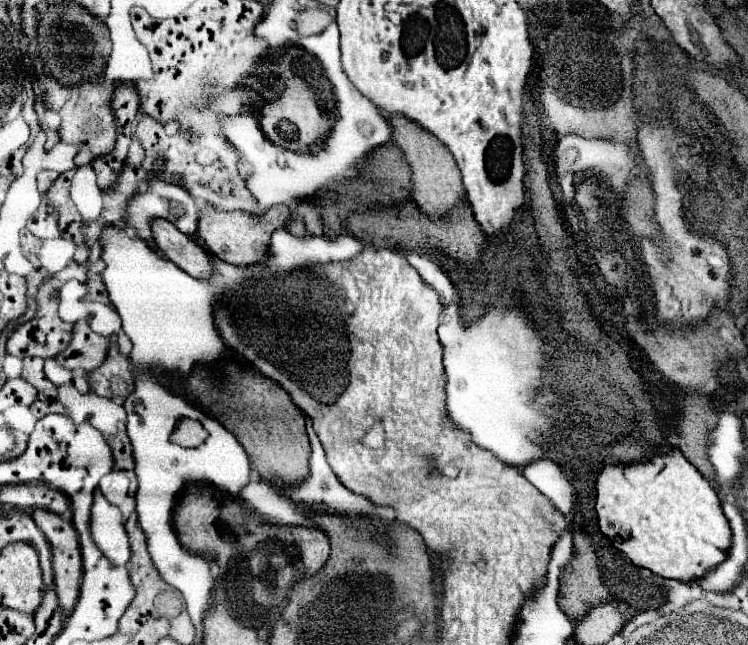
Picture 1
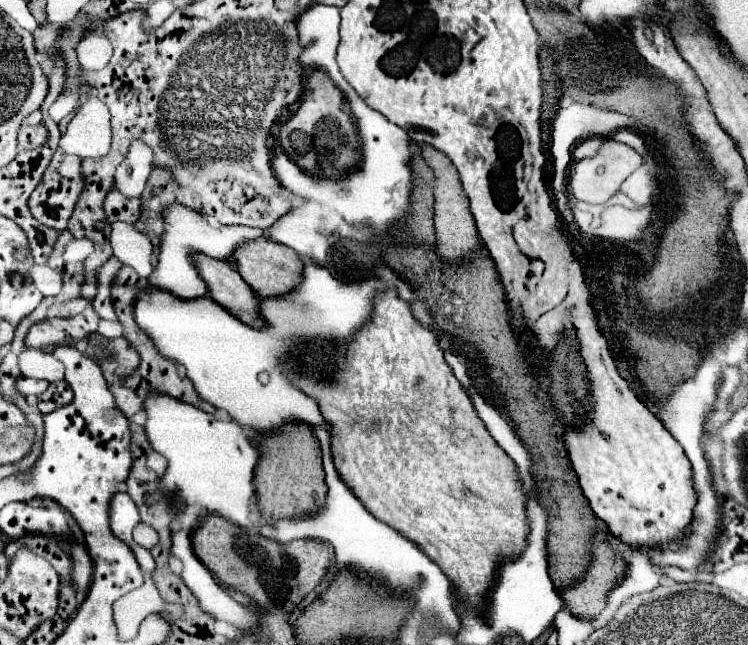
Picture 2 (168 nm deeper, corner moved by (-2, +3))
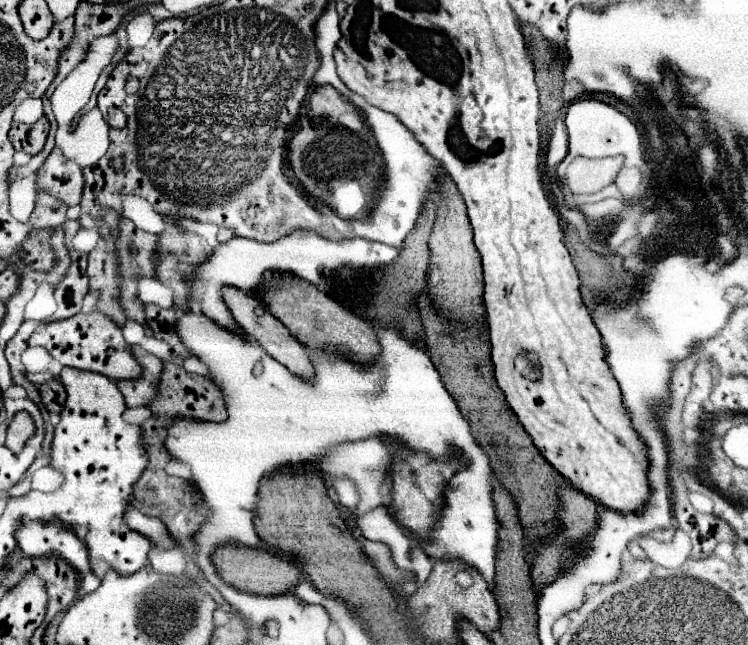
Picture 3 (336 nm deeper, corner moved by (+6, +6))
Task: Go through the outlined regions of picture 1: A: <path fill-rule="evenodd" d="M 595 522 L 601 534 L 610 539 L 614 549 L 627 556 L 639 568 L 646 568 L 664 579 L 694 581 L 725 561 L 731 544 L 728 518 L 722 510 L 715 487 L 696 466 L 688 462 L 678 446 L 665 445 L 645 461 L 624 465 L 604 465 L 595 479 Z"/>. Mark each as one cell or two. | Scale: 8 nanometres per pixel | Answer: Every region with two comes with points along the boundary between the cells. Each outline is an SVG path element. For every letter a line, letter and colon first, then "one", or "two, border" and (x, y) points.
A: one

